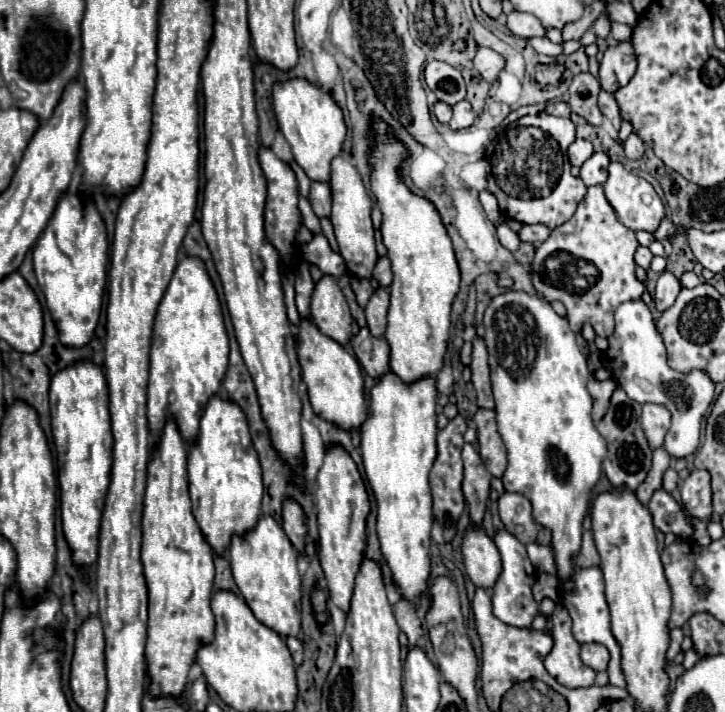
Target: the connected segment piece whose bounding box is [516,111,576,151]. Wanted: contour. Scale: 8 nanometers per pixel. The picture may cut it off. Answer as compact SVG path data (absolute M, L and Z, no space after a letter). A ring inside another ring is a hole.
M538 113L534 117L526 115L526 117L520 117L516 121L516 125L534 125L534 127L540 127L544 133L548 133L552 139L558 141L560 149L562 151L568 151L570 143L574 141L574 135L576 135L576 129L574 129L574 123L570 119L564 119L564 117L554 117L554 115L548 115L548 113Z

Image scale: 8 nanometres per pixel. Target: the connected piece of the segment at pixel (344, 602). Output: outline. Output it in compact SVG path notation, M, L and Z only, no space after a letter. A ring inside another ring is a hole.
M332 445L326 451L324 465L318 473L318 491L314 493L314 503L318 507L318 543L320 543L320 565L328 581L330 599L344 613L350 611L350 599L354 589L354 577L360 569L366 551L366 515L370 511L368 493L358 473L352 457L340 447Z

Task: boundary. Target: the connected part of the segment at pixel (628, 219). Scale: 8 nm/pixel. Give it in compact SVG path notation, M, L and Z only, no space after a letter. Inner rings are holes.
M616 161L610 163L610 167L608 167L608 181L604 185L604 193L606 193L608 203L612 205L618 221L622 225L626 225L628 229L632 229L632 231L654 233L656 227L660 225L662 217L664 217L664 205L662 205L660 197L656 195L654 187L646 179L636 177L632 171L624 169L622 163L616 163Z

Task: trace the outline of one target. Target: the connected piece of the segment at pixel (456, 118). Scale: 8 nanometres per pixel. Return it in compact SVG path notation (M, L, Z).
M460 101L452 107L454 115L450 119L450 127L452 129L466 129L466 127L472 127L474 121L476 121L476 113L472 111L472 105L468 101Z

